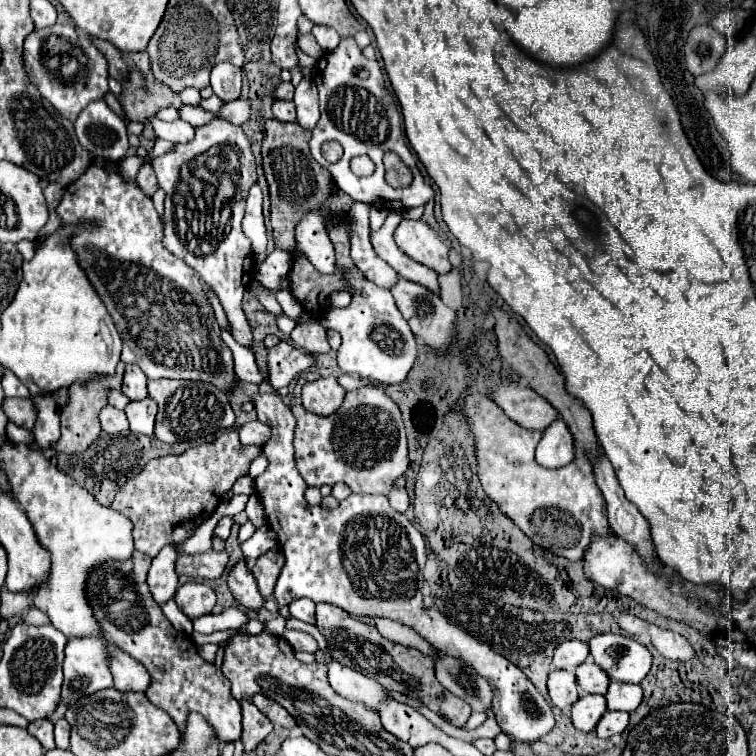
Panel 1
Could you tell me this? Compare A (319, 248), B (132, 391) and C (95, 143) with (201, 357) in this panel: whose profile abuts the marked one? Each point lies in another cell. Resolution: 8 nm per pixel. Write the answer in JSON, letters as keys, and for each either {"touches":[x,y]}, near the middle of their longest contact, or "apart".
{"A":"apart","B":{"touches":[140,369]},"C":{"touches":[104,157]}}

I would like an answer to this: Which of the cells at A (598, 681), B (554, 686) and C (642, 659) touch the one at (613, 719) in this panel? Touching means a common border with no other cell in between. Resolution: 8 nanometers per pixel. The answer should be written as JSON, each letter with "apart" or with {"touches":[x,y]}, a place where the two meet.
{"A":"apart","B":"apart","C":"apart"}

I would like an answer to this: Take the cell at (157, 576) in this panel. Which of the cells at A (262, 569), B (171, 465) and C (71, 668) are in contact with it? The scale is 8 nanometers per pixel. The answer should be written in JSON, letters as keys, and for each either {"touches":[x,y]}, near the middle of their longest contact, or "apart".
{"A":"apart","B":{"touches":[162,549]},"C":"apart"}

